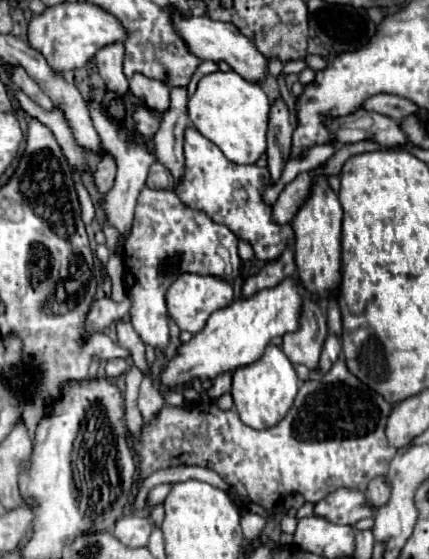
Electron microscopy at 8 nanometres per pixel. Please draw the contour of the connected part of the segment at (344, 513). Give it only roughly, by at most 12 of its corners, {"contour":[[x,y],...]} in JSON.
{"contour":[[341,488],[315,504],[335,524],[373,516],[365,492]]}

